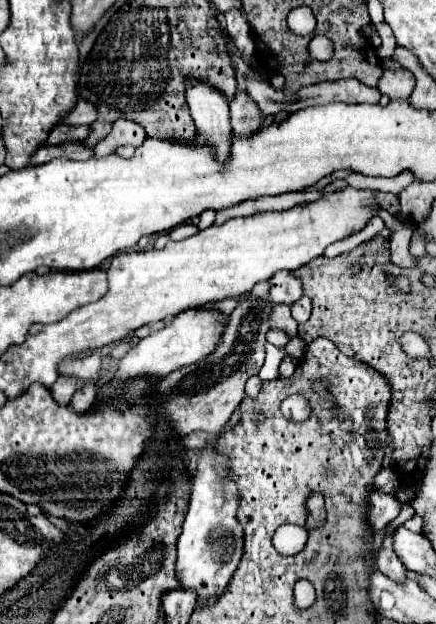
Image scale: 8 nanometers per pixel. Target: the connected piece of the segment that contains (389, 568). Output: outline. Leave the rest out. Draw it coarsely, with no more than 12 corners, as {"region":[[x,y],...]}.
{"region":[[391,526],[385,528],[375,566],[391,580],[405,580],[407,568],[391,548]]}

